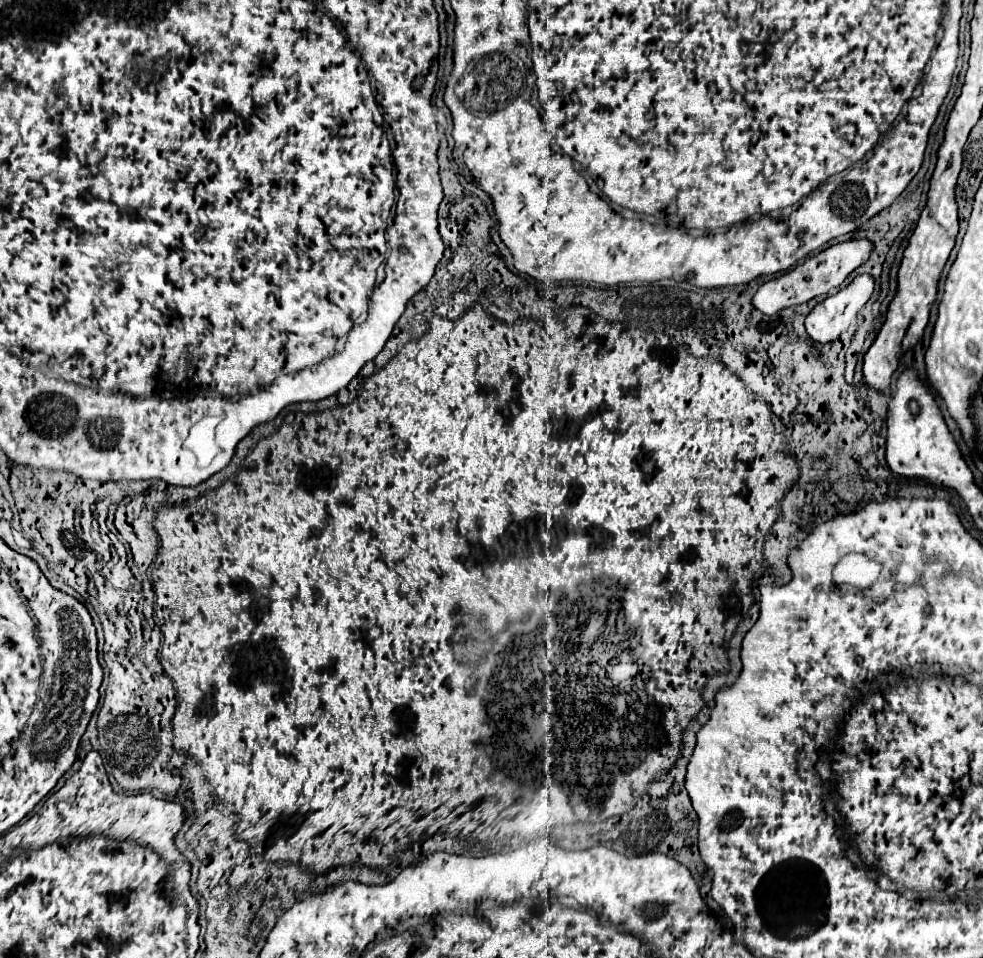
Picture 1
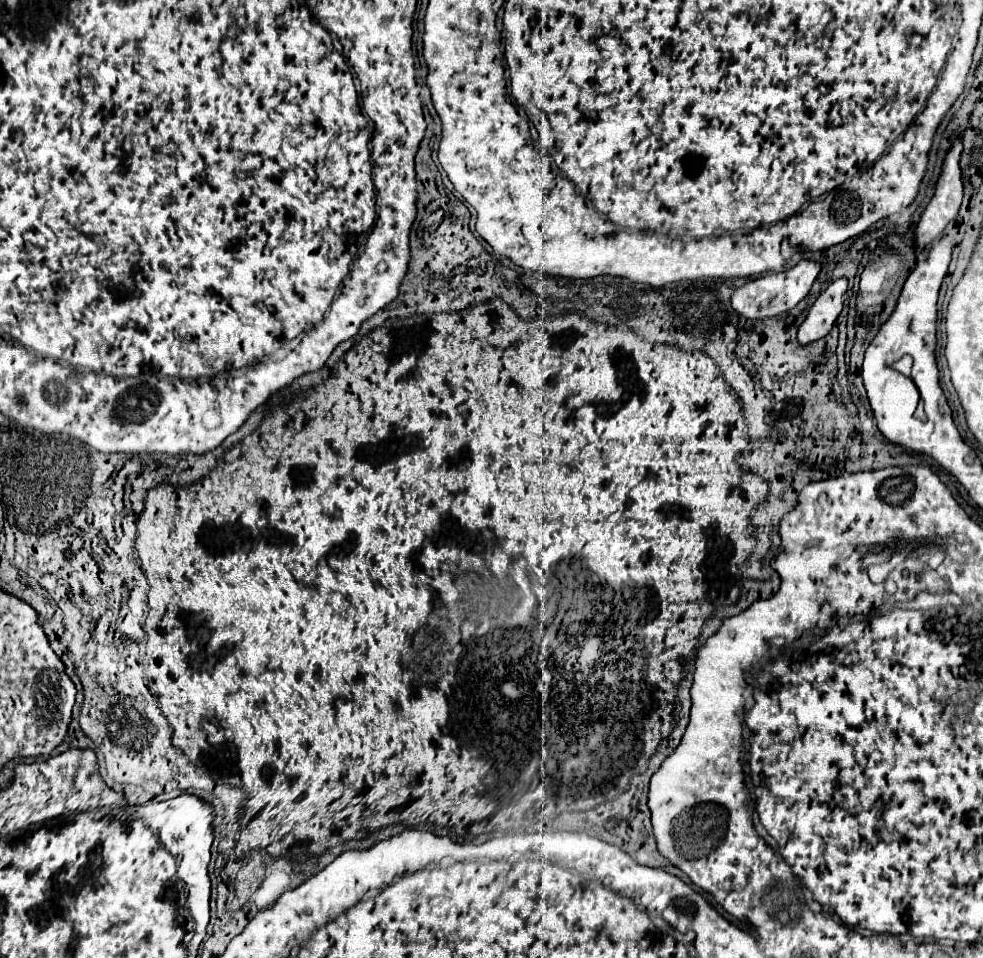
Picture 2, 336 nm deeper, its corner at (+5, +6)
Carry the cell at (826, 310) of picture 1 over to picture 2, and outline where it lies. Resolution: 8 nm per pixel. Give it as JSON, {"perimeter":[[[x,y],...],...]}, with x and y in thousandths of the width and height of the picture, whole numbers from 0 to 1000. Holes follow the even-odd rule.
{"perimeter":[[[850,291],[840,304],[824,320],[818,337],[812,341],[812,356],[814,360],[822,360],[830,354],[836,354],[844,341],[848,339],[850,331],[857,325],[857,308],[863,300],[863,291]]]}

